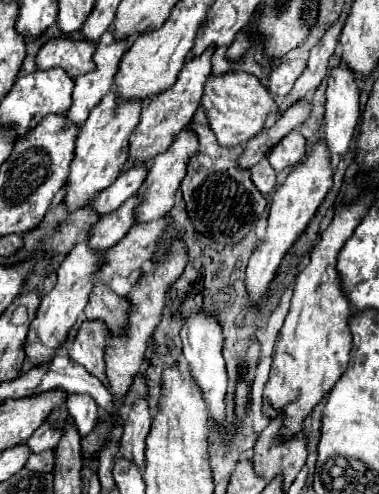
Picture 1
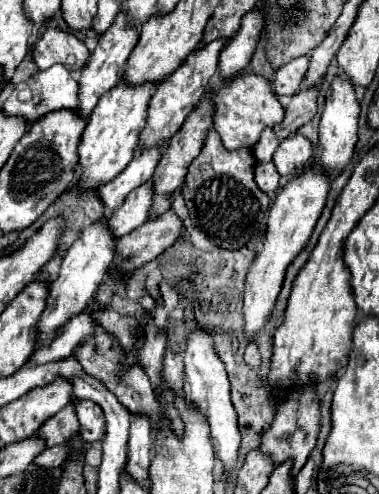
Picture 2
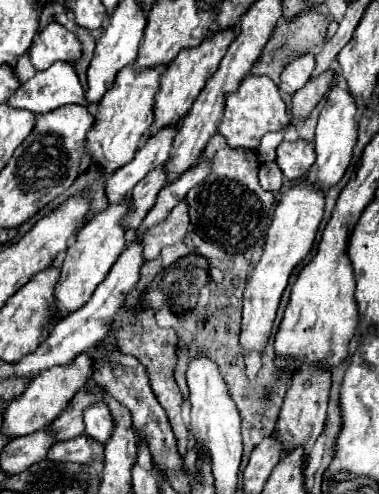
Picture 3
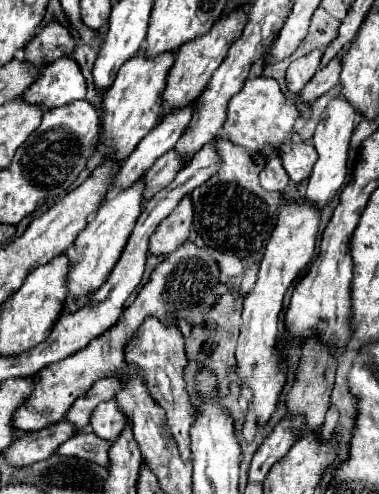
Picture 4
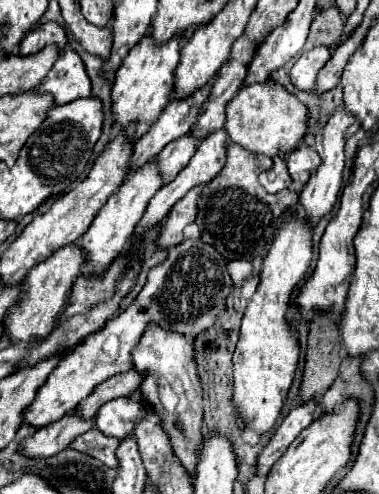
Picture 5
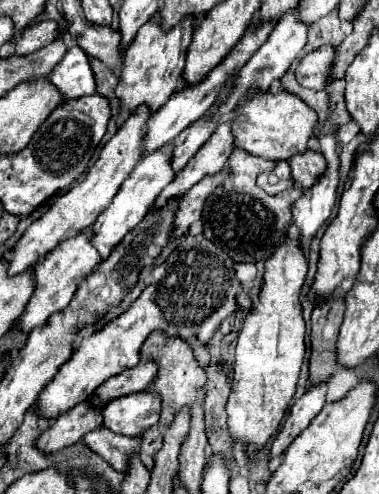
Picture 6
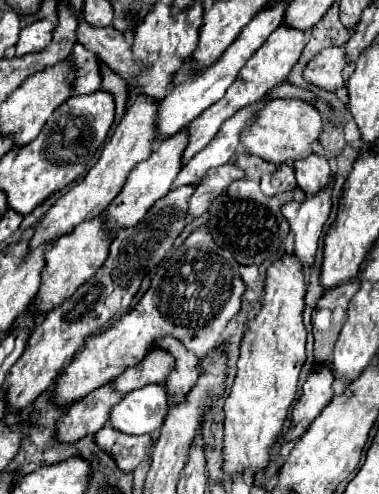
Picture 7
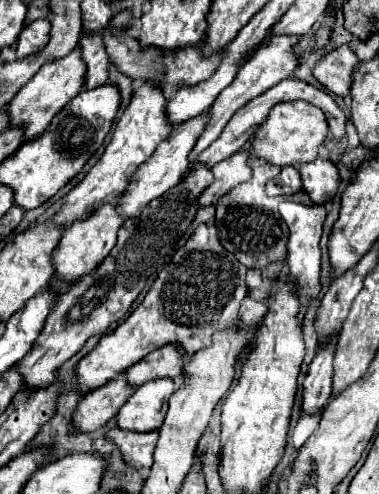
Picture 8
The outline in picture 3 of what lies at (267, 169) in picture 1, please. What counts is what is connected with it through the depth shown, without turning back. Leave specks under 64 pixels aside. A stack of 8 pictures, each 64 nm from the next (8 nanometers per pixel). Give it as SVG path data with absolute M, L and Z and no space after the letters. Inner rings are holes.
M268 162L260 168L260 186L264 190L270 190L270 192L280 192L282 188L282 182L284 182L284 174L280 172L278 164L276 162Z

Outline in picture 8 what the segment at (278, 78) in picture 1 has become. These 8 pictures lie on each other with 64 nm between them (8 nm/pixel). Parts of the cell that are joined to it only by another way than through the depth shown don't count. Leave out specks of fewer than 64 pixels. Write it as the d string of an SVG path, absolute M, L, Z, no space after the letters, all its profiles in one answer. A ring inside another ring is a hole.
M346 44L326 54L320 64L314 68L314 76L336 96L348 96L352 84L352 72L358 68L358 56Z

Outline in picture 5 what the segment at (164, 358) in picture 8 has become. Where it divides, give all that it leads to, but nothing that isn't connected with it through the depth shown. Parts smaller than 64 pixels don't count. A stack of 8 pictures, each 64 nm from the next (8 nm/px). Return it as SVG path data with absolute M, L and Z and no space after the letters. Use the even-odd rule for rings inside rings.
M136 368L124 372L124 374L116 374L108 380L104 380L102 384L96 386L96 390L78 404L76 410L80 410L78 414L82 418L94 418L98 408L114 398L120 398L120 396L132 396L134 392L138 392L138 386L140 386L140 380L144 376L140 376L140 372L136 372Z

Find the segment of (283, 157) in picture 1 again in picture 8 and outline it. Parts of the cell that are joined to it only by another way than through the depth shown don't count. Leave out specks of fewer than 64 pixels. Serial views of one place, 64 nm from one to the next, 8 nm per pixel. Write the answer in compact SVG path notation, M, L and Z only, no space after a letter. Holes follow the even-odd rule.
M318 158L310 164L302 164L298 170L302 176L302 188L314 204L324 206L332 202L334 194L340 188L340 174L330 160Z

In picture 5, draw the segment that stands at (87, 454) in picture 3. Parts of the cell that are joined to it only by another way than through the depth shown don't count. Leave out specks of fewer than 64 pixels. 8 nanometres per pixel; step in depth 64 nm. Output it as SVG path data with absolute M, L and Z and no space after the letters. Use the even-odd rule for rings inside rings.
M92 428L88 430L86 434L78 436L70 448L76 448L88 456L94 456L96 460L104 462L108 468L116 470L116 444L120 440L116 438L110 438L110 436L104 436L98 428Z

